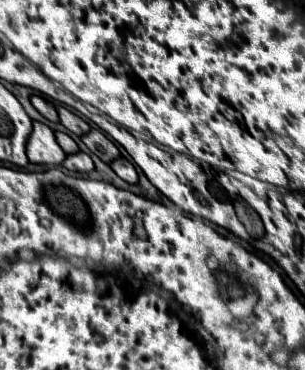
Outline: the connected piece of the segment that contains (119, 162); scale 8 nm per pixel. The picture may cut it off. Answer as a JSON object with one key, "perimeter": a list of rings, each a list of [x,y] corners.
{"perimeter":[[[118,157],[114,163],[110,163],[110,167],[114,169],[114,173],[116,173],[120,179],[124,179],[124,181],[128,181],[128,183],[138,183],[138,173],[136,173],[134,165],[132,165],[128,159]]]}

